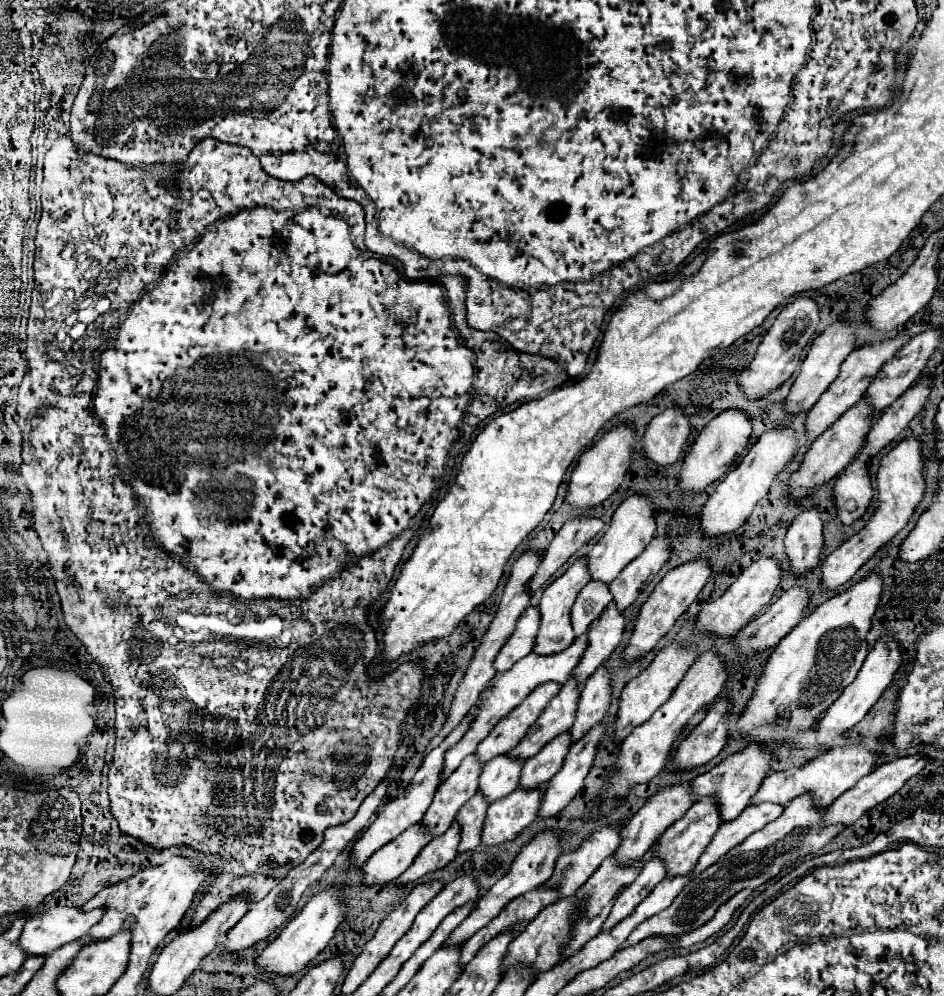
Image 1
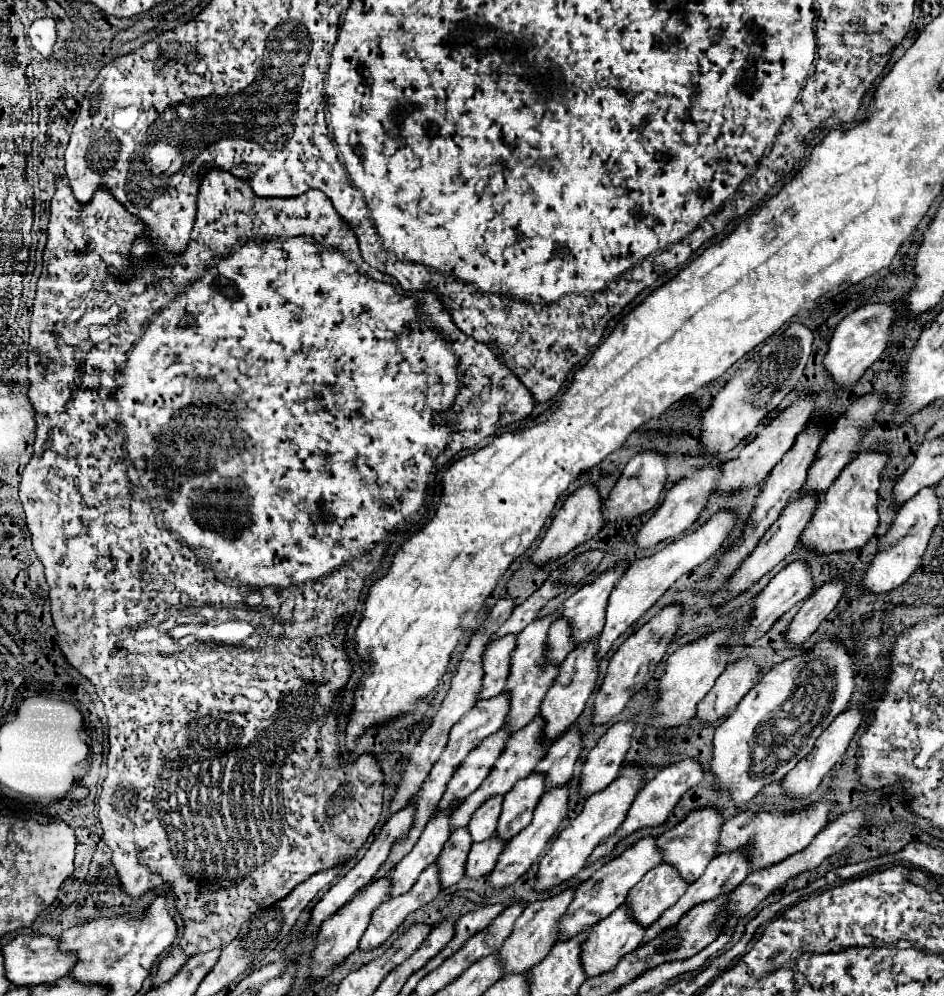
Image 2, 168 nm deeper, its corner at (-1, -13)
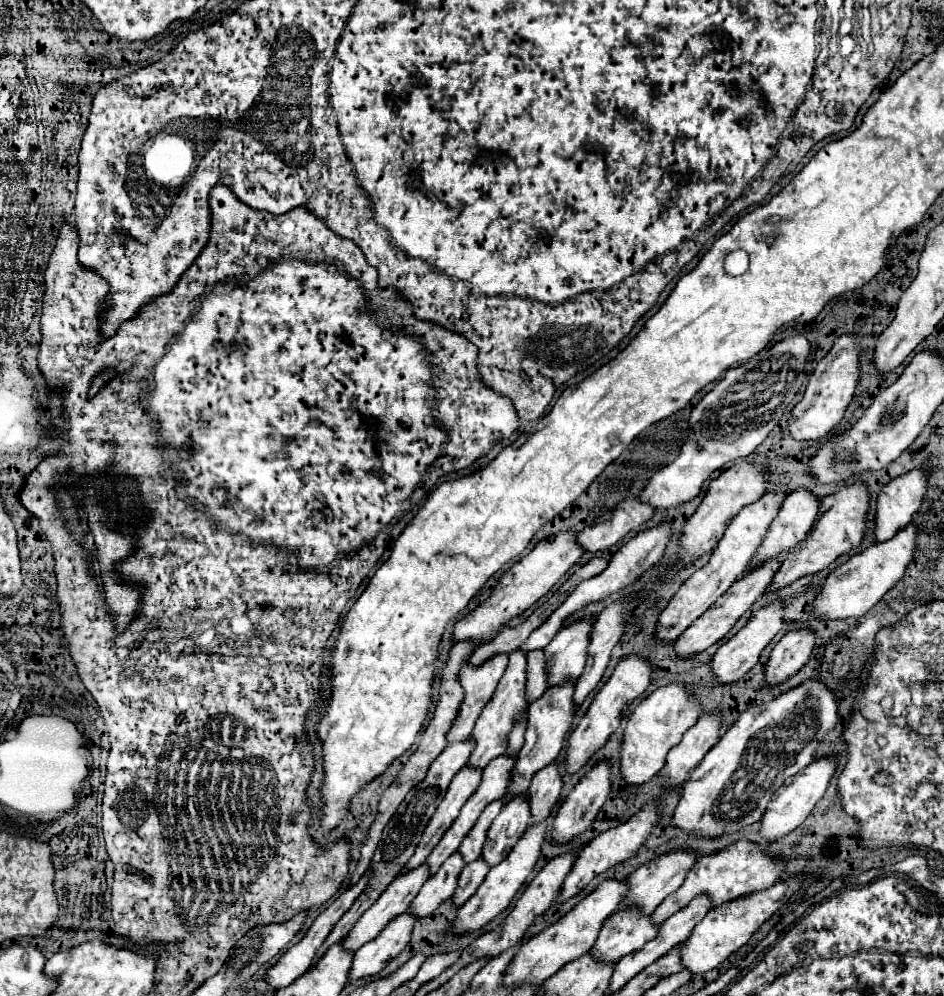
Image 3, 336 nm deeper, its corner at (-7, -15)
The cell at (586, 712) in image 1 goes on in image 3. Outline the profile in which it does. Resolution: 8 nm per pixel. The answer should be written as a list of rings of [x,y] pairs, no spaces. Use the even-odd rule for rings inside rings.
[[[554,763],[540,769],[534,775],[534,781],[530,783],[530,787],[526,791],[526,799],[530,803],[530,813],[534,819],[532,825],[542,823],[544,819],[550,817],[550,811],[560,797],[560,791],[562,791],[562,779],[560,779],[558,767]]]

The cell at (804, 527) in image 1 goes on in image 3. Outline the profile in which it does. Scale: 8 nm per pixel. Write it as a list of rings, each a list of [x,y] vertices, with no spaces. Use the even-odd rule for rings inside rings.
[[[774,603],[770,607],[764,607],[760,609],[754,617],[748,619],[748,623],[744,625],[744,629],[740,629],[730,641],[726,641],[718,651],[716,655],[712,657],[712,675],[714,675],[714,685],[726,685],[726,683],[736,683],[740,681],[758,661],[760,657],[760,651],[772,641],[772,637],[782,631],[786,625],[782,621],[782,615],[784,615],[784,607],[780,603]]]

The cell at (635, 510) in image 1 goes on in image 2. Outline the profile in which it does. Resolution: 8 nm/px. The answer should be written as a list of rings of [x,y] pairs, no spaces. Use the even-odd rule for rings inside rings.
[[[628,559],[618,561],[614,567],[600,573],[592,583],[582,585],[574,595],[564,601],[564,617],[568,617],[574,625],[576,643],[588,641],[602,631],[610,591],[628,567]]]

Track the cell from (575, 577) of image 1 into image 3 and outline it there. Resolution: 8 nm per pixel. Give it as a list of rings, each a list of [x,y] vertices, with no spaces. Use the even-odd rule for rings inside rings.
[[[514,651],[514,653],[510,653],[508,669],[502,675],[502,679],[500,679],[500,683],[498,683],[498,687],[496,687],[490,703],[486,703],[486,707],[482,709],[482,713],[480,713],[480,717],[476,721],[476,727],[470,733],[470,739],[474,741],[474,749],[470,753],[468,767],[484,769],[494,757],[498,757],[498,755],[504,753],[506,739],[508,739],[508,733],[510,733],[514,721],[528,707],[526,697],[524,697],[524,685],[526,685],[526,655],[522,655],[522,651]]]

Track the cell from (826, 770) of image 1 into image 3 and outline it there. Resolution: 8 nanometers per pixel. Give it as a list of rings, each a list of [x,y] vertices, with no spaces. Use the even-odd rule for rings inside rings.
[[[738,841],[728,845],[724,851],[714,853],[714,855],[704,855],[700,857],[694,867],[690,869],[690,873],[686,875],[682,887],[678,891],[674,891],[672,895],[668,895],[658,907],[656,911],[650,915],[650,921],[654,925],[664,923],[670,915],[674,915],[676,911],[684,909],[694,897],[698,895],[706,895],[710,899],[710,907],[718,907],[722,903],[746,897],[750,893],[756,891],[764,891],[768,887],[772,887],[778,881],[780,871],[784,869],[784,861],[782,859],[772,859],[768,855],[764,855],[758,845],[750,843],[750,841]]]

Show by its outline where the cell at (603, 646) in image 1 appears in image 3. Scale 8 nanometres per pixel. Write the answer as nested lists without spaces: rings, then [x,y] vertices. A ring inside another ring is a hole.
[[[566,683],[566,687],[554,687],[548,689],[540,699],[536,699],[534,703],[530,703],[528,707],[528,729],[526,729],[526,743],[520,749],[516,763],[512,767],[512,777],[510,777],[510,787],[508,787],[508,797],[516,797],[516,795],[524,795],[526,787],[530,785],[530,779],[536,771],[540,771],[542,767],[550,765],[556,761],[564,741],[566,741],[566,733],[574,721],[574,713],[576,707],[572,705],[572,695],[574,695],[574,683]]]

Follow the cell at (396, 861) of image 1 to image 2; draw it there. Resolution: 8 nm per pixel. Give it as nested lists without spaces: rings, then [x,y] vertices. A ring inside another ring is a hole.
[[[390,873],[380,877],[380,879],[374,879],[372,883],[368,883],[364,889],[356,891],[354,897],[342,905],[332,917],[328,917],[324,923],[322,923],[322,929],[318,933],[318,943],[316,943],[316,949],[312,951],[314,955],[314,963],[312,963],[312,977],[314,979],[322,979],[328,975],[328,971],[338,965],[340,961],[344,961],[360,943],[366,927],[368,927],[368,921],[374,913],[374,909],[384,903],[388,897],[390,897],[390,889],[392,889],[392,879],[390,879]]]

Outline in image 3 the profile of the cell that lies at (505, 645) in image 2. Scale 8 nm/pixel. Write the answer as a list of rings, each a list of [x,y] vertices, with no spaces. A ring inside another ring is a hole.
[[[502,653],[502,655],[496,655],[496,659],[488,659],[482,667],[464,665],[460,669],[458,683],[464,689],[464,701],[458,709],[458,715],[456,715],[450,731],[446,733],[448,743],[468,739],[482,707],[490,701],[490,695],[494,695],[494,687],[498,685],[500,677],[504,675],[506,663],[508,663],[508,655]]]

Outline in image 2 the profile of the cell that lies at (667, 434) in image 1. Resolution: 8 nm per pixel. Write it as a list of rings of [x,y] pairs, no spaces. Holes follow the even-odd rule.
[[[646,449],[646,451],[640,451],[638,455],[634,455],[628,461],[628,465],[624,467],[618,483],[614,485],[614,489],[606,497],[606,503],[604,503],[606,523],[620,521],[620,519],[632,519],[632,517],[636,517],[640,513],[646,513],[646,511],[650,511],[652,507],[658,505],[660,493],[664,491],[664,483],[666,483],[668,459],[670,459],[668,453]]]

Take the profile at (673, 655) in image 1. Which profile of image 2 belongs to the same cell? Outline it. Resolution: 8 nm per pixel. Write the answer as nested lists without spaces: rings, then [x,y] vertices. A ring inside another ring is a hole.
[[[618,721],[614,723],[596,743],[596,747],[588,753],[586,765],[580,777],[580,791],[584,797],[604,789],[610,781],[614,781],[620,773],[620,765],[630,749],[632,733],[636,729],[634,721]]]

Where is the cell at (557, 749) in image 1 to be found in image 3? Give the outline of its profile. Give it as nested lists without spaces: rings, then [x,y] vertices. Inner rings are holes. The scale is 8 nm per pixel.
[[[524,795],[512,797],[504,803],[500,815],[494,819],[486,833],[486,843],[482,849],[482,859],[488,867],[498,865],[508,857],[512,847],[518,843],[522,833],[530,825],[530,805]]]

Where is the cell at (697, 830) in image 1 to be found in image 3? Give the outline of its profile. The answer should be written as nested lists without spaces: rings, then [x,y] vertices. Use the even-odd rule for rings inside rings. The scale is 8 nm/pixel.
[[[624,909],[614,917],[606,919],[596,943],[590,949],[590,955],[598,961],[616,965],[624,955],[630,955],[648,943],[658,927],[650,923],[648,917],[640,917],[638,911]]]

